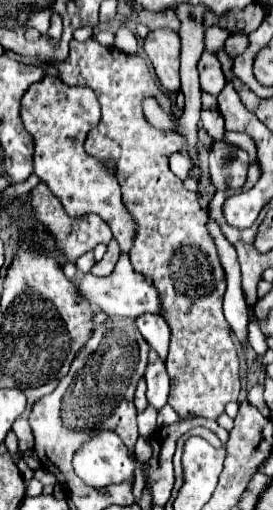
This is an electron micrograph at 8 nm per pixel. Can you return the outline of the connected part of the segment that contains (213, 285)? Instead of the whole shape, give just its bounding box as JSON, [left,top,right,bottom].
[37,37,241,419]

